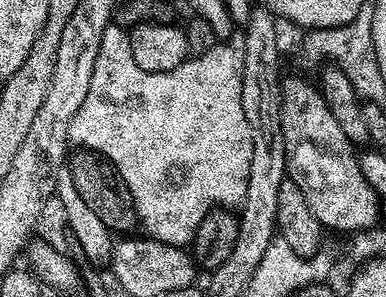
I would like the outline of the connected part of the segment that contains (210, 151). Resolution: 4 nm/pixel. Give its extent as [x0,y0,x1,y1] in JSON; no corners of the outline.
[69,26,253,246]

